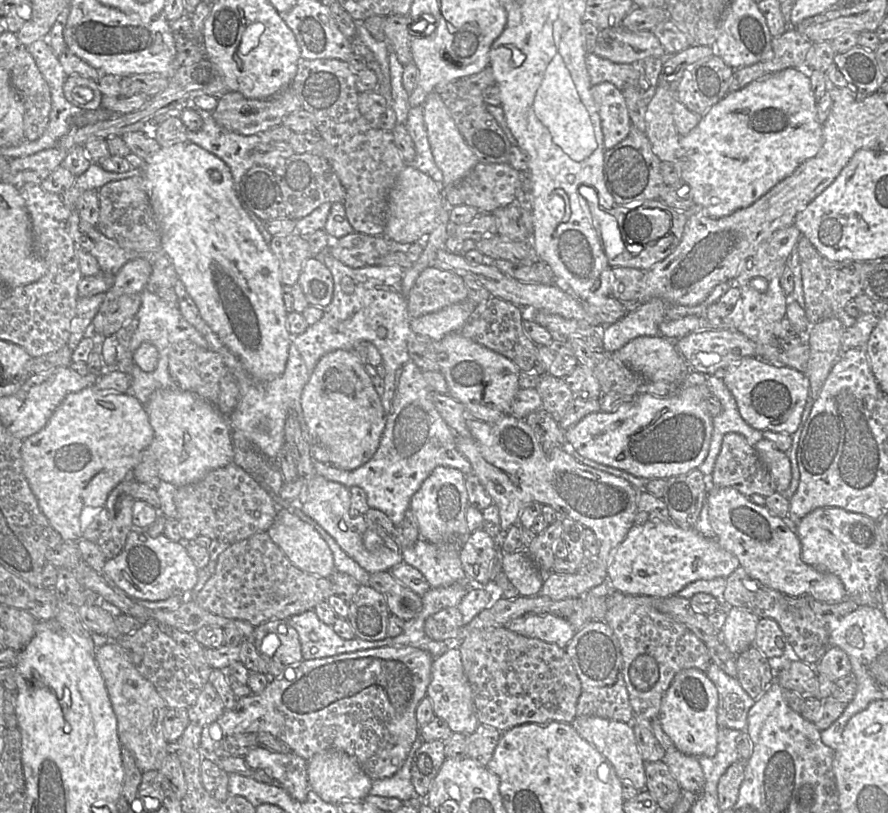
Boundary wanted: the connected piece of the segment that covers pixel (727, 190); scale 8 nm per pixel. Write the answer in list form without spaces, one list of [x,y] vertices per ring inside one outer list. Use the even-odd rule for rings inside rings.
[[[792,67],[773,74],[766,74],[738,91],[727,93],[723,99],[702,115],[696,127],[687,135],[681,136],[679,141],[681,148],[684,150],[684,157],[678,159],[683,160],[681,181],[690,187],[693,201],[701,211],[709,217],[721,218],[732,214],[738,209],[748,207],[780,181],[791,175],[801,163],[814,157],[823,145],[823,124],[820,124],[817,119],[817,101],[811,90],[810,78]]]

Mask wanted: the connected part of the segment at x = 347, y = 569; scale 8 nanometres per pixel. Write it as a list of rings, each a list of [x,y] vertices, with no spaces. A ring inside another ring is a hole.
[[[288,507],[287,510],[303,522],[312,526],[320,534],[332,552],[335,571],[350,575],[360,585],[369,585],[370,573],[350,558],[318,523],[305,515],[300,508]]]

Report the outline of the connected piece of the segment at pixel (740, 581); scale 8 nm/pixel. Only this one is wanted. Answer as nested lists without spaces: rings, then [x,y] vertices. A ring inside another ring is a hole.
[[[739,566],[726,578],[724,599],[728,607],[745,608],[761,618],[775,620],[783,631],[786,644],[783,658],[790,661],[802,661],[809,665],[817,664],[830,645],[829,631],[826,622],[818,620],[807,604],[811,596],[792,597],[769,588],[759,580],[750,577],[743,567]]]

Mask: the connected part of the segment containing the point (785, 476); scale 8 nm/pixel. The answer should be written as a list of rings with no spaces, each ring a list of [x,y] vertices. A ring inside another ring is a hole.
[[[764,438],[754,448],[768,468],[776,484],[776,491],[782,494],[789,487],[792,476],[787,452],[780,451],[772,441]]]

